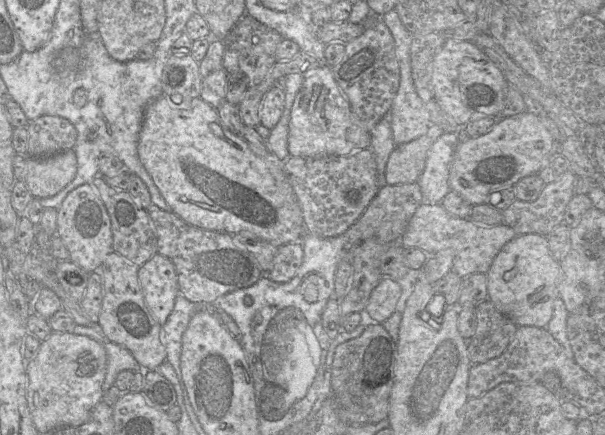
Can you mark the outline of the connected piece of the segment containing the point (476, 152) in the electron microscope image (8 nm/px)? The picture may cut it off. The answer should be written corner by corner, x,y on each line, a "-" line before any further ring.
526,110
518,115
497,119
487,133
459,141
449,170
450,190
457,192
472,206
487,204
493,193
513,186
525,176
538,174
557,154
550,132
534,113

